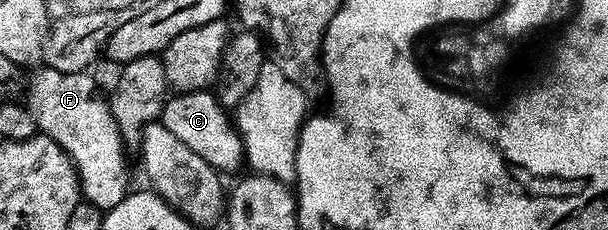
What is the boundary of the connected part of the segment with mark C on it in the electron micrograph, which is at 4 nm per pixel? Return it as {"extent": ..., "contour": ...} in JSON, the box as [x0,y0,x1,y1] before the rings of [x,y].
{"extent":[161,90,244,174],"contour":[[[204,90],[172,95],[163,109],[161,122],[173,130],[173,134],[177,134],[177,138],[181,138],[181,142],[193,150],[193,154],[201,154],[201,158],[205,158],[211,168],[226,174],[237,171],[239,164],[241,168],[244,163],[243,139],[239,136],[236,121],[227,117],[228,109],[221,103],[220,97],[213,93]]]}

